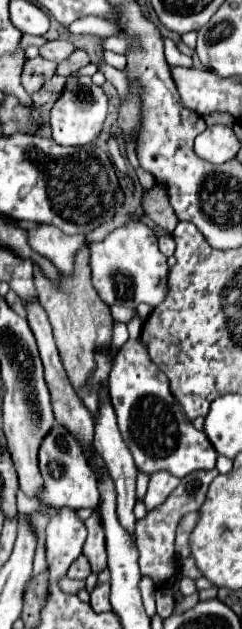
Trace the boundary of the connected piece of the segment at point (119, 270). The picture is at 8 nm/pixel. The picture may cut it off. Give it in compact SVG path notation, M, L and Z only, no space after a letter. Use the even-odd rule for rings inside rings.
M127 221L115 227L103 241L91 243L91 273L93 287L107 305L123 305L135 309L139 303L157 307L167 295L167 257L157 249L153 229L141 221Z

